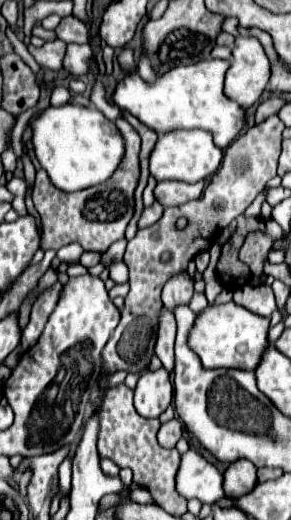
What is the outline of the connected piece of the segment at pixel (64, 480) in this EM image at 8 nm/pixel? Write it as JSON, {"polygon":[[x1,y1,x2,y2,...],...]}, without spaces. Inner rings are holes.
{"polygon":[[68,458,58,466,58,494,60,496,68,496,70,492,70,476,72,476,72,464,68,462]]}

